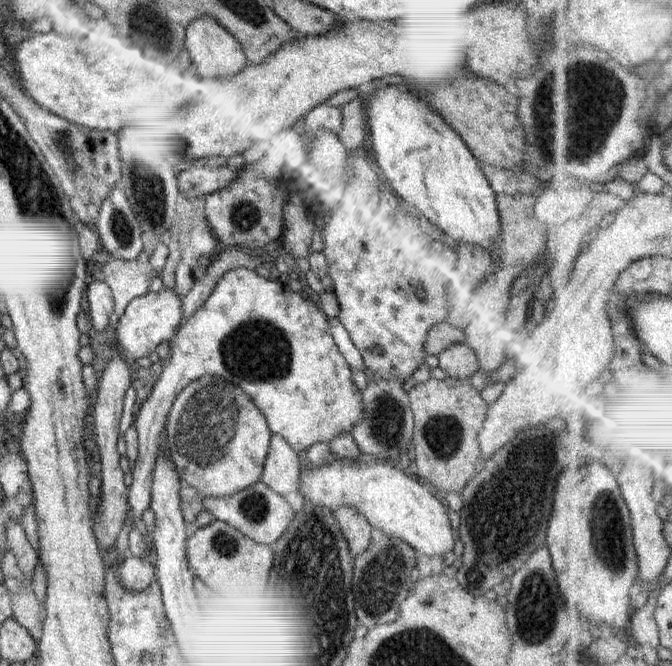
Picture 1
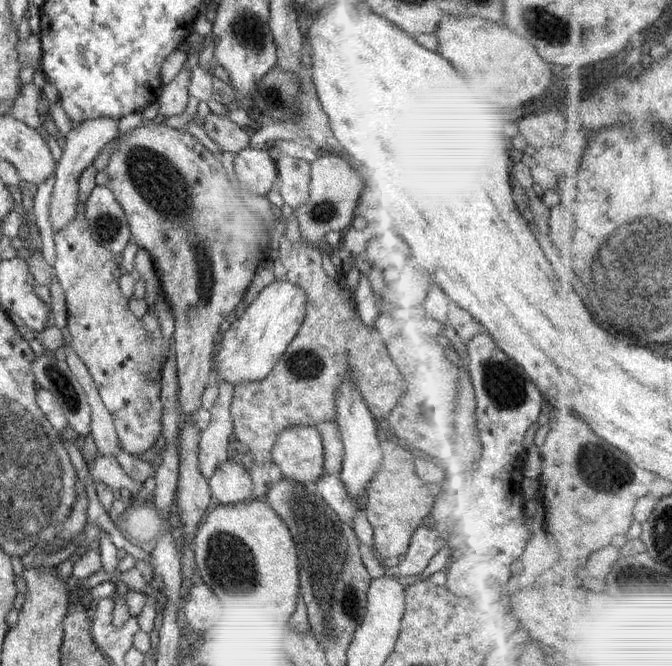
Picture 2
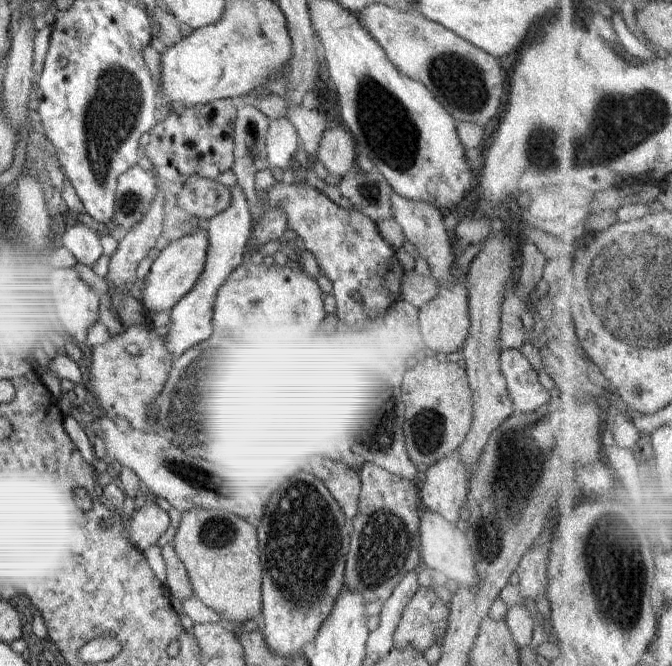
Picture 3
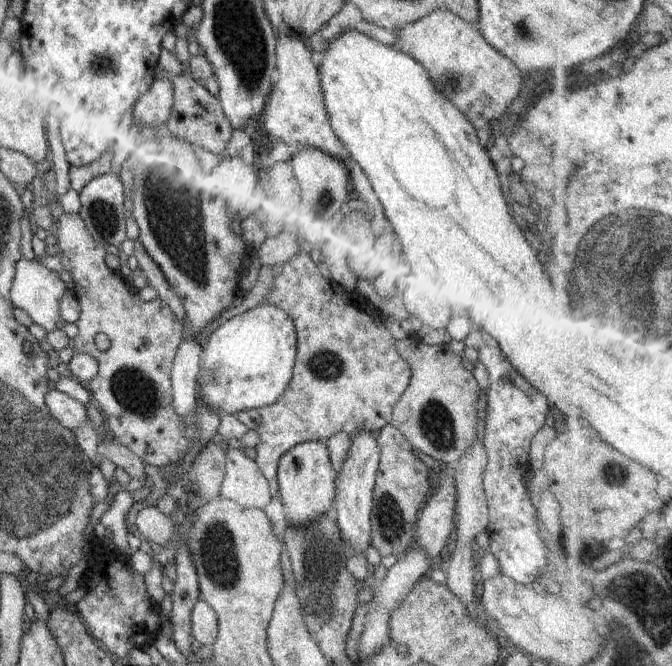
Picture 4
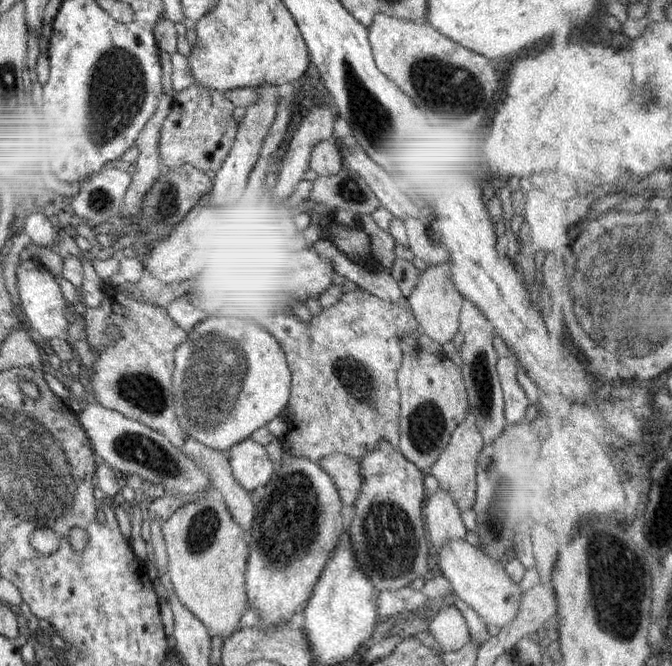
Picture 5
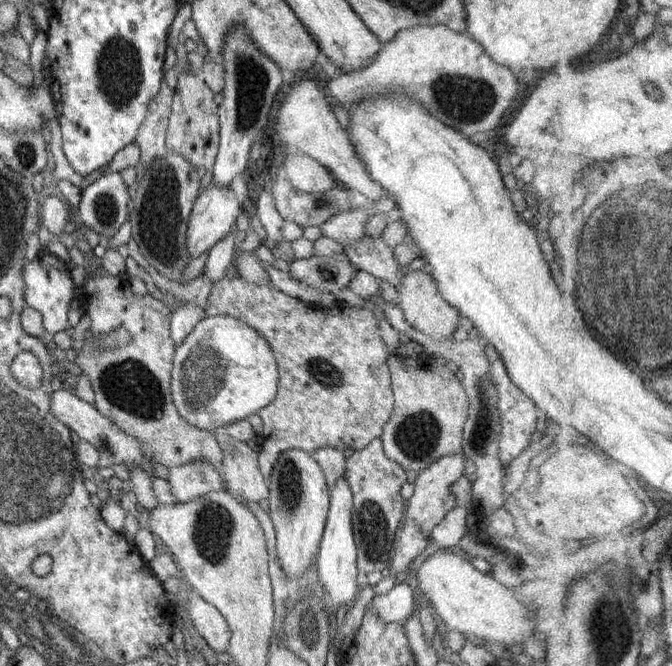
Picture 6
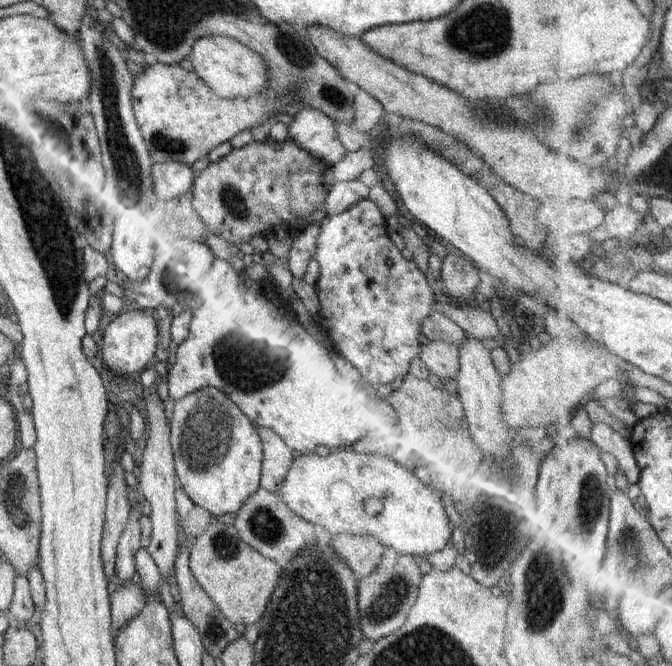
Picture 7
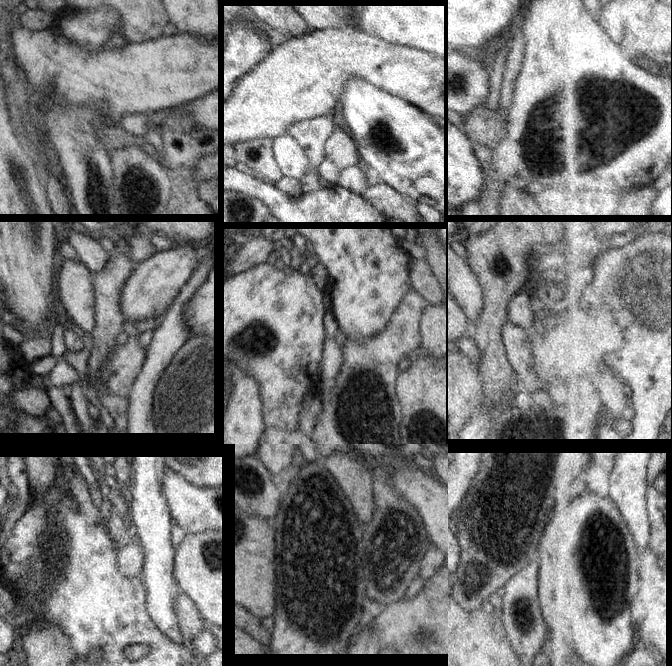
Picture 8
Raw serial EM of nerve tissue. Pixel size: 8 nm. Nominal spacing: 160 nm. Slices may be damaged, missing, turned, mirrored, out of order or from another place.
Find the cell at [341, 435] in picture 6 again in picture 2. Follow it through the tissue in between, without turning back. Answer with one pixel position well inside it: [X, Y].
[332, 343]

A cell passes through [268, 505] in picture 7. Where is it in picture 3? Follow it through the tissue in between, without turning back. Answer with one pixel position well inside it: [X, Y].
[190, 484]

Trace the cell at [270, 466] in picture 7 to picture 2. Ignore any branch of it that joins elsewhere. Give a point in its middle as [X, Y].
[233, 483]

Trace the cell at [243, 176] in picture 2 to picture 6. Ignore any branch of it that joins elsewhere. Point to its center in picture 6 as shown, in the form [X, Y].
[213, 215]

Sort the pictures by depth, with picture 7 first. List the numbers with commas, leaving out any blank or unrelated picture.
7, 1, 8, 3, 5, 6, 4, 2

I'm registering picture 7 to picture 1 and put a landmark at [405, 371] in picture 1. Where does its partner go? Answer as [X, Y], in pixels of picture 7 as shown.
[386, 356]

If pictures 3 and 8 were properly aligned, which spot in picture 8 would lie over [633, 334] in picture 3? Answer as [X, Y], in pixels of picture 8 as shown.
[643, 330]

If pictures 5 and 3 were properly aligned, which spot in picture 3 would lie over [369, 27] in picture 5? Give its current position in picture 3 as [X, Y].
[380, 18]

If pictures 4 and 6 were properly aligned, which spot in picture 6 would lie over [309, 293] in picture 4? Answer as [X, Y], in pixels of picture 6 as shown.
[283, 295]

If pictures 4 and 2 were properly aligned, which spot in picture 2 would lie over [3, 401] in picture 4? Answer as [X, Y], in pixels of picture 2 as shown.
[3, 404]

